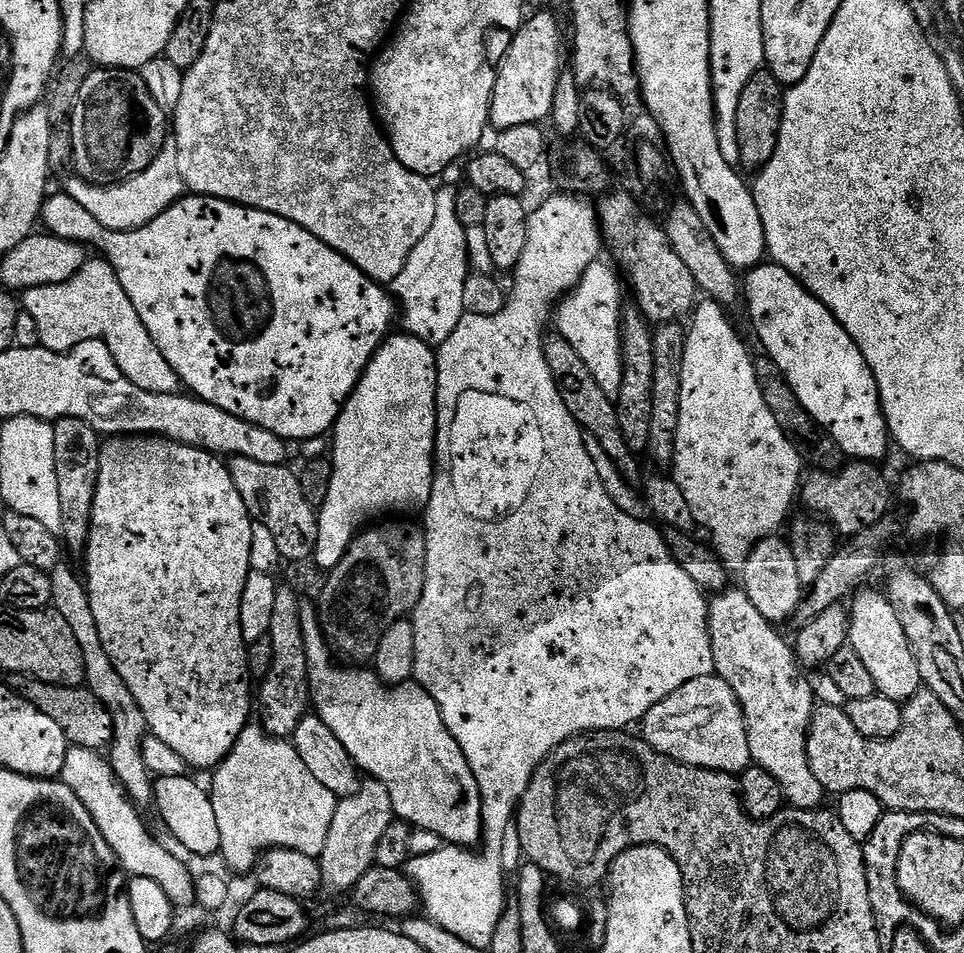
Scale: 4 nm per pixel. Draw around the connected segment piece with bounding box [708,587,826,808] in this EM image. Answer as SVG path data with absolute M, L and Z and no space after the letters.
M739 587L731 588L717 591L708 605L708 629L710 646L714 652L715 675L721 676L738 698L746 722L746 738L750 742L752 764L766 770L766 774L774 774L774 782L782 786L782 794L791 807L820 808L826 799L826 793L822 782L814 778L814 770L810 770L808 757L808 727L812 721L814 688L812 692L812 684L804 677L805 669L796 659L793 645L789 641L787 644L772 629L775 627L770 621L758 614L758 606L750 602L743 590Z

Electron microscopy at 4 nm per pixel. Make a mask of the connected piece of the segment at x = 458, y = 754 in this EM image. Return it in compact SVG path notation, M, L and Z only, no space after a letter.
M301 607L300 617L302 618L302 634L306 642L306 658L308 659L308 690L310 693L310 704L314 709L315 715L322 718L322 722L326 722L326 726L330 726L330 730L334 730L338 742L342 742L342 746L346 746L346 754L350 754L350 758L357 766L357 769L365 777L382 782L390 790L390 802L394 806L396 816L403 820L412 828L421 828L422 830L430 830L430 834L438 834L438 838L445 845L459 846L462 848L472 848L481 843L484 835L484 823L482 822L482 794L478 790L478 782L474 778L474 770L470 770L470 762L466 762L466 754L462 754L462 746L458 746L458 742L454 742L454 734L450 734L450 730L446 730L446 722L442 722L442 710L438 710L438 702L434 702L434 698L430 698L430 694L415 682L405 682L402 684L386 684L375 671L368 666L348 666L352 668L343 668L340 664L332 661L334 657L333 649L330 647L328 637L320 628L320 618L315 607Z

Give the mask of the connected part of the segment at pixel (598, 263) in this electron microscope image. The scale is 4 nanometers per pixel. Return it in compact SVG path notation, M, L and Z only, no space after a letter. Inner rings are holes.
M598 259L592 263L584 271L575 288L559 301L554 312L554 328L556 324L555 331L558 335L566 338L566 342L570 342L570 346L574 346L574 350L578 350L578 358L582 358L582 362L586 362L586 370L590 370L590 374L594 374L594 382L598 382L598 386L602 386L602 394L612 396L614 386L620 383L620 372L616 370L612 372L612 351L617 351L620 348L620 330L622 327L620 284L622 288L622 280L614 271L611 263L608 263L609 265L604 263L603 259Z

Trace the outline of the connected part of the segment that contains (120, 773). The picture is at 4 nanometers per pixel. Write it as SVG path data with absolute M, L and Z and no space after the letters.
M61 562L50 572L52 578L51 607L56 609L70 630L74 630L74 639L78 642L78 650L82 650L84 663L84 684L110 710L110 718L114 722L112 743L106 749L106 759L112 766L112 772L120 782L120 787L128 793L128 799L137 806L151 805L153 777L146 770L146 762L142 762L142 742L149 735L148 723L142 714L142 706L138 706L134 694L130 694L130 686L122 682L122 674L114 670L114 662L110 662L110 654L106 654L106 646L102 646L102 634L98 634L98 622L94 622L94 610L90 610L90 598L85 581L76 576Z

